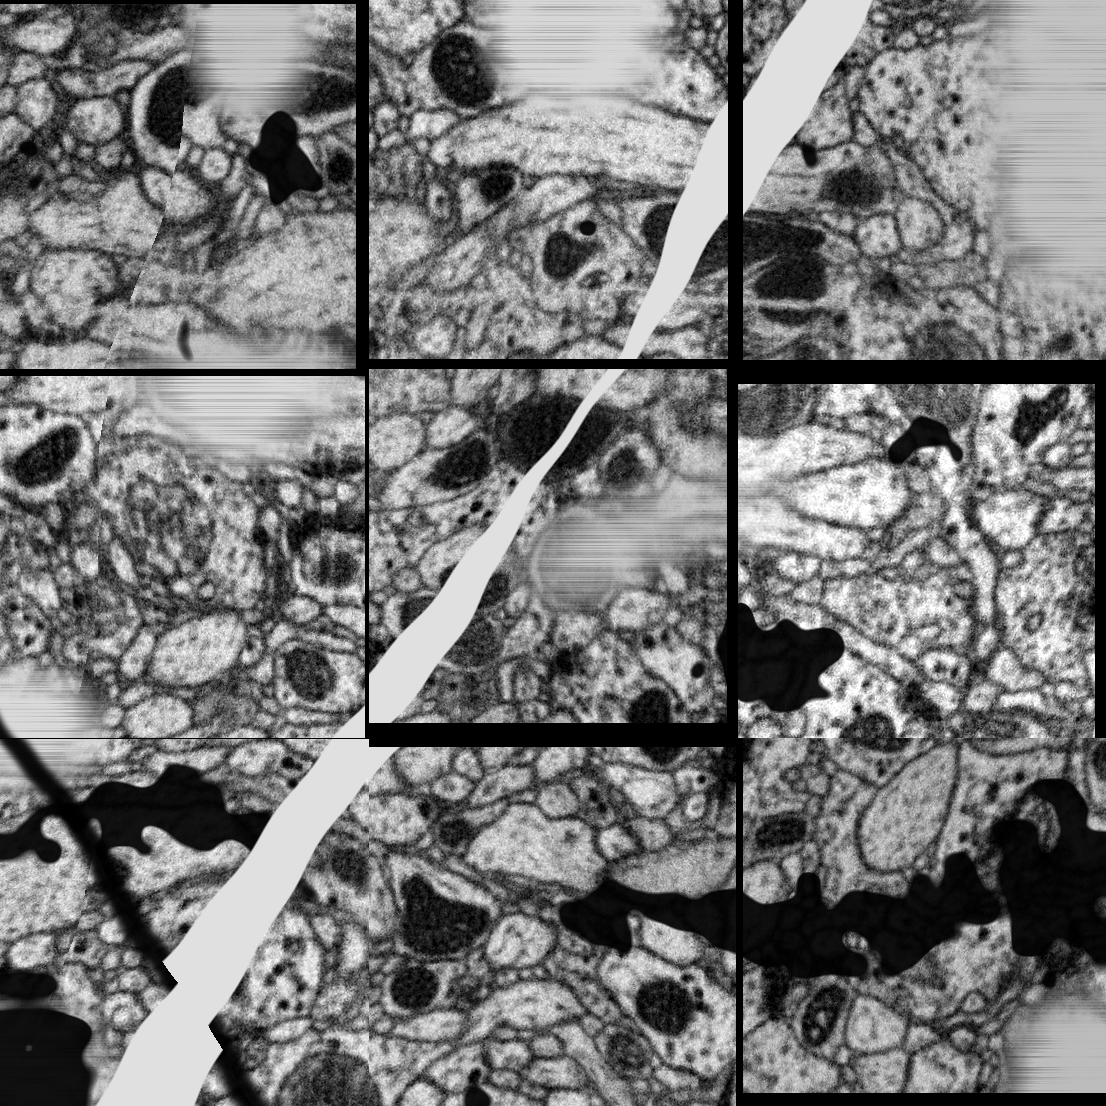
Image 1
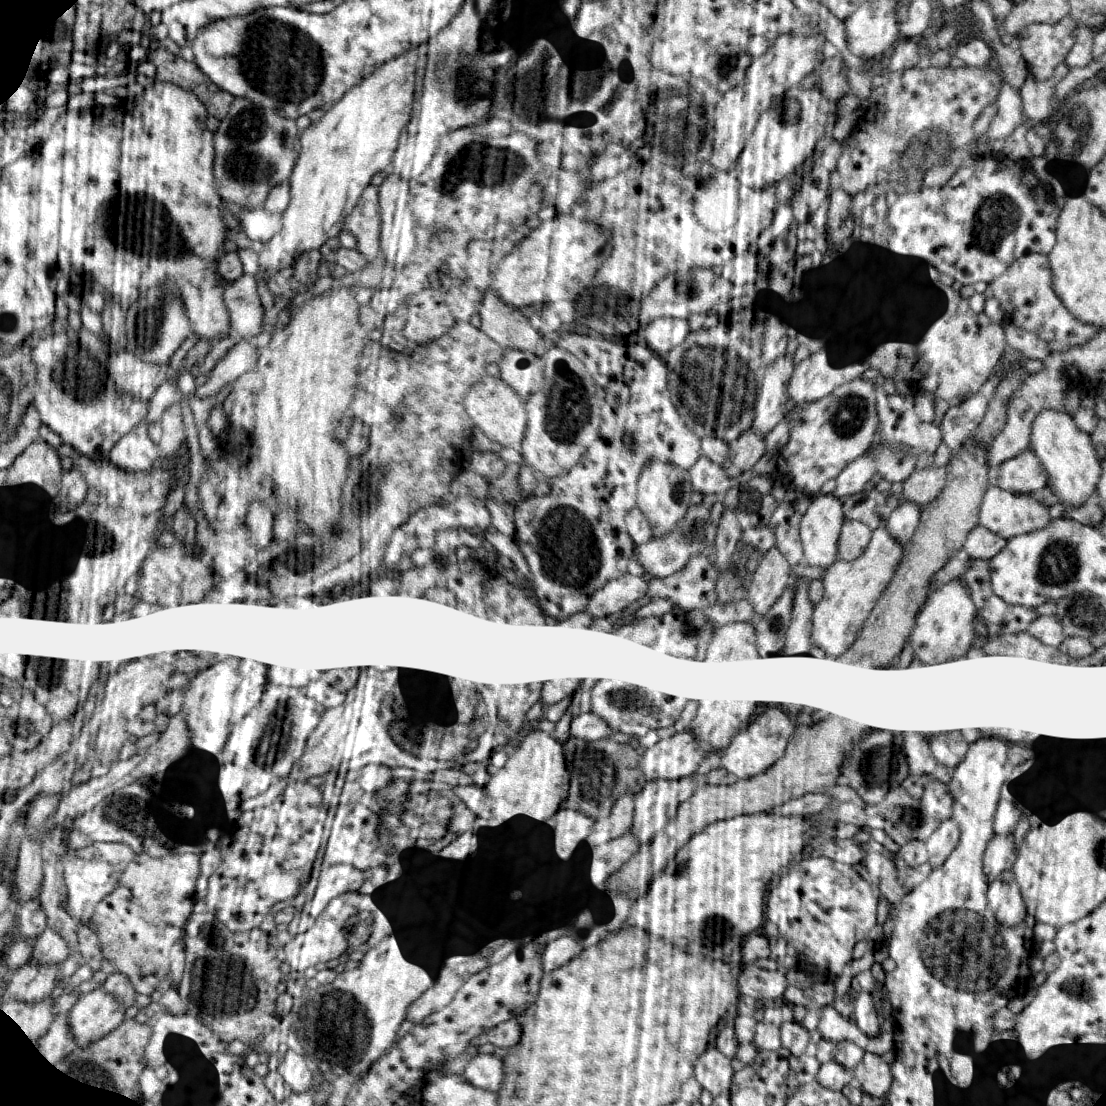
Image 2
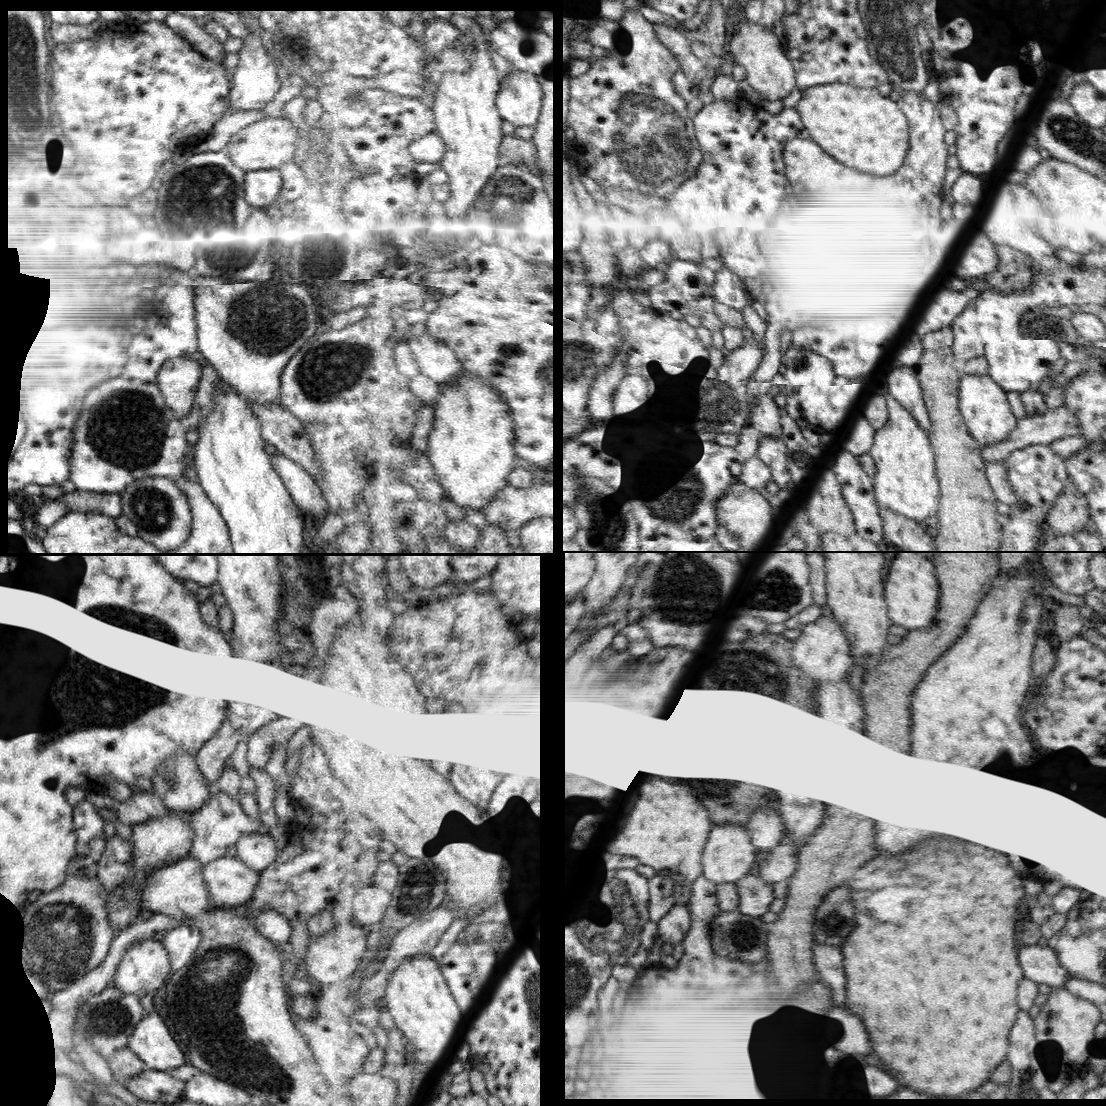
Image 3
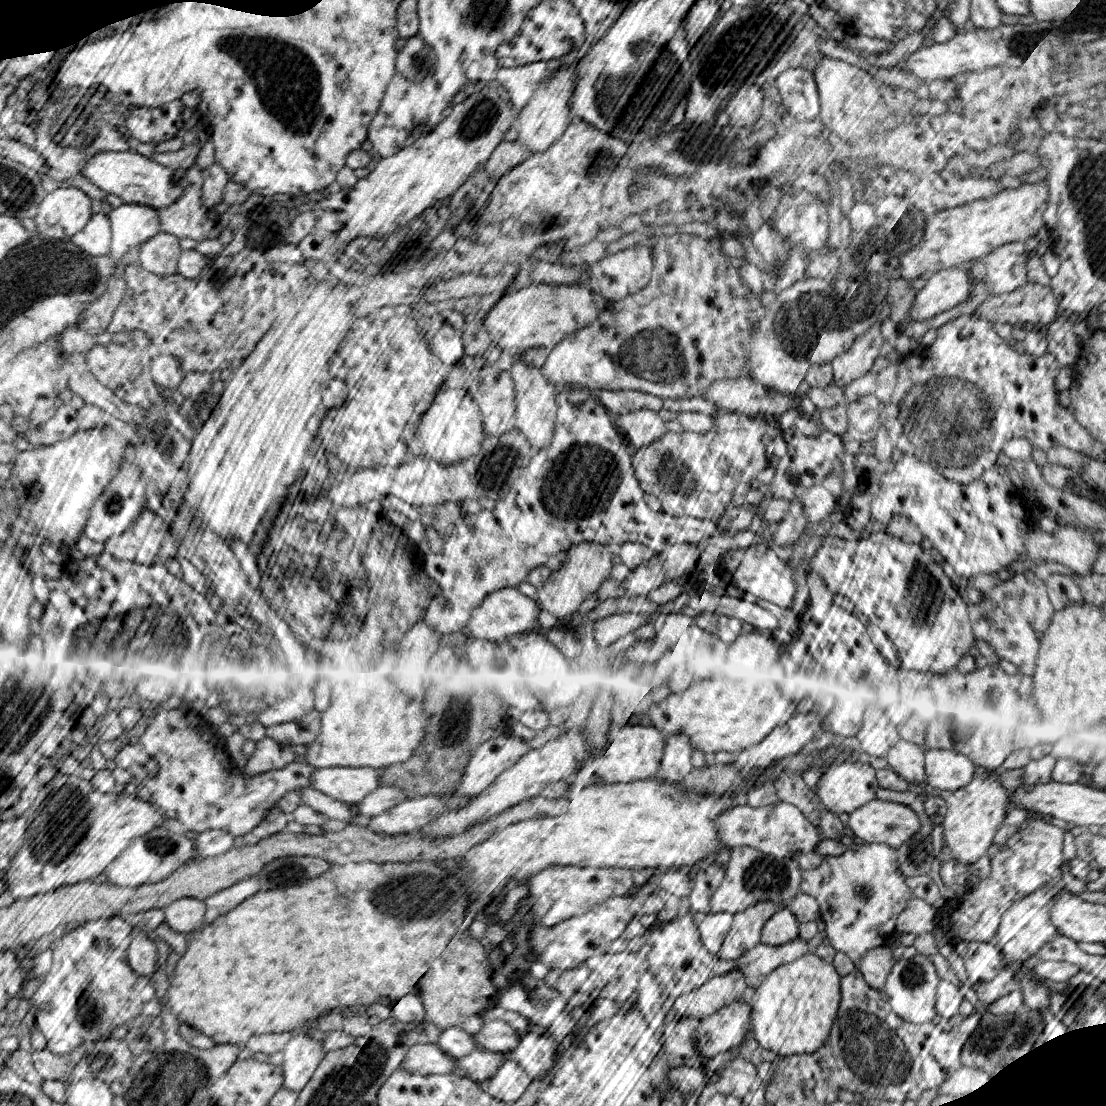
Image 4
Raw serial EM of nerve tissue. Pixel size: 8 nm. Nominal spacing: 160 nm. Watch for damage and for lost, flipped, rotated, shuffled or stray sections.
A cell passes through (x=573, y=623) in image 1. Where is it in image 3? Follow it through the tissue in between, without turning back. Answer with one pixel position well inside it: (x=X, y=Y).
(x=775, y=454)

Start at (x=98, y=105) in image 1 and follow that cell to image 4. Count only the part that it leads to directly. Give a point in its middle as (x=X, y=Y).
(x=63, y=211)

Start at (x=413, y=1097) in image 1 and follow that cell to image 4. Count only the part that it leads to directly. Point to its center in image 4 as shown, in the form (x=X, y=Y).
(x=726, y=1029)

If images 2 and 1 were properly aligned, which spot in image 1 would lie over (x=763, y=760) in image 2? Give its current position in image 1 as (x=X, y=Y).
(x=374, y=835)

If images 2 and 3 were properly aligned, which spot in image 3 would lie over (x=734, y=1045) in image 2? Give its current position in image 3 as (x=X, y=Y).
(x=1032, y=920)

